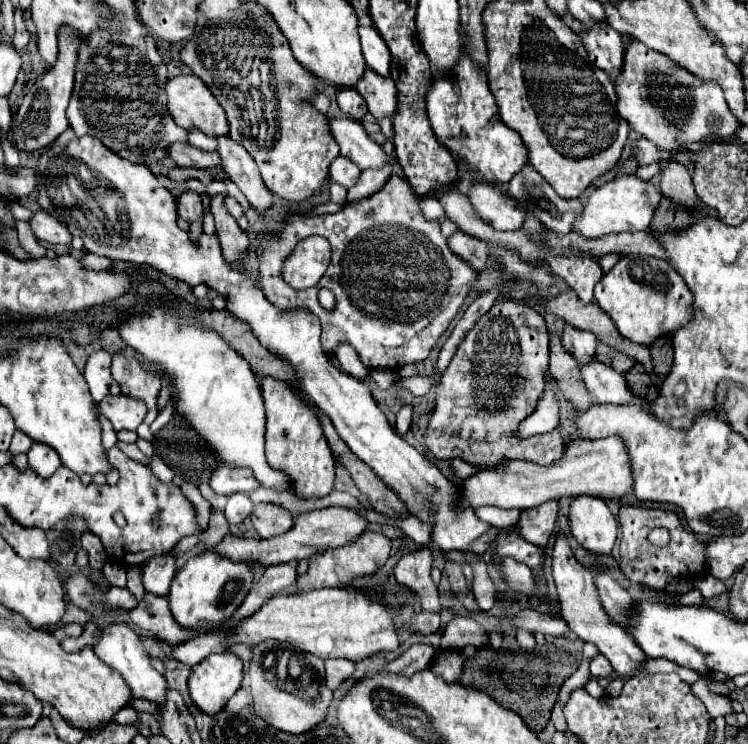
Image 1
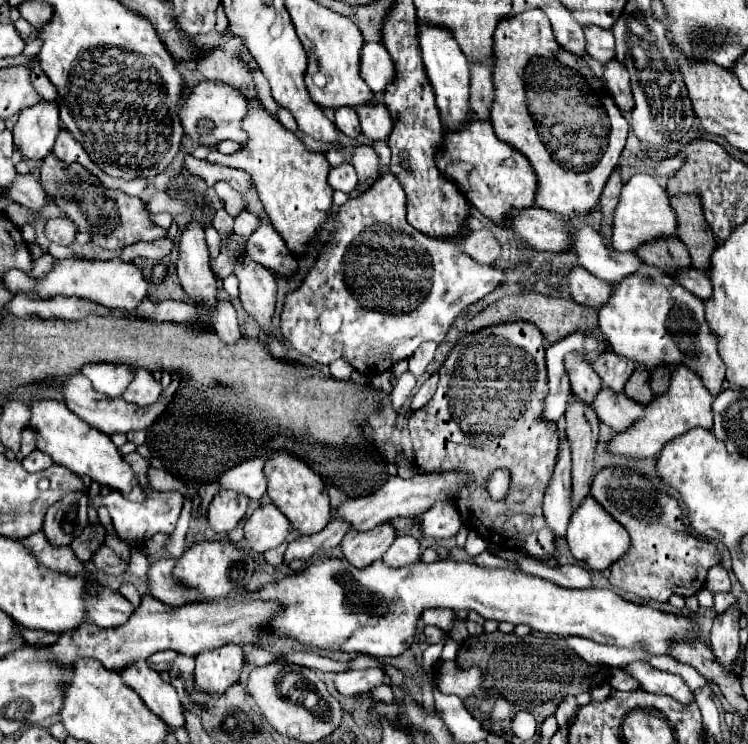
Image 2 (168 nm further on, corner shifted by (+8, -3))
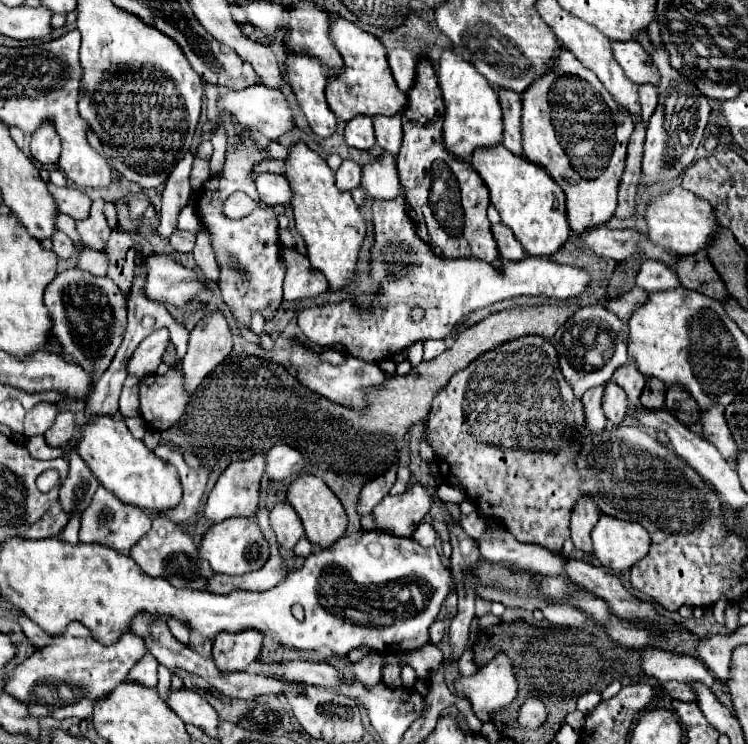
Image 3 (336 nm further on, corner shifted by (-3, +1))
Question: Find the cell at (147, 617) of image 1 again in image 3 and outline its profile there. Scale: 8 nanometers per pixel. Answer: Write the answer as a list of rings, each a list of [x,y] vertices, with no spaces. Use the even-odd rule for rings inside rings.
[[[71,622],[65,634],[53,636],[53,644],[37,648],[35,654],[25,658],[5,680],[5,692],[15,700],[29,706],[29,714],[35,718],[79,718],[85,720],[93,712],[93,700],[109,694],[119,682],[123,682],[129,670],[147,654],[147,642],[135,636],[131,630],[123,632],[115,644],[101,644],[91,638],[91,632],[79,624]],[[59,684],[83,688],[83,692],[71,698],[59,696]],[[91,698],[91,700],[89,700]]]

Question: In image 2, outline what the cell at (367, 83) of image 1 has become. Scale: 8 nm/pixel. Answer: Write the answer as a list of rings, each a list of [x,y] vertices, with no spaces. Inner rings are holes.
[[[376,102],[372,108],[356,108],[356,112],[360,116],[362,134],[366,134],[372,142],[388,140],[392,128],[394,128],[394,122],[392,122],[390,112],[380,102]]]

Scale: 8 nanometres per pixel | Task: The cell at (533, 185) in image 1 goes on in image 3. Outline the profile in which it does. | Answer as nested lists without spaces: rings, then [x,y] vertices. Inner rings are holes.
[[[645,258],[641,262],[641,268],[637,272],[637,278],[635,278],[635,284],[647,292],[657,292],[657,290],[669,290],[669,288],[677,288],[681,286],[677,276],[675,276],[675,270],[667,268],[667,264],[659,262],[659,260],[651,260],[651,258]]]

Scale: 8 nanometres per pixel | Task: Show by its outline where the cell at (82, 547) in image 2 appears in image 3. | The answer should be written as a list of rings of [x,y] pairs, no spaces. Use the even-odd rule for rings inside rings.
[[[99,484],[89,508],[83,512],[81,516],[81,530],[79,530],[79,538],[85,544],[103,544],[107,548],[113,548],[117,552],[127,554],[129,548],[149,532],[151,528],[151,518],[141,510],[135,508],[131,504],[121,502],[113,492],[109,492],[107,488],[103,488]]]

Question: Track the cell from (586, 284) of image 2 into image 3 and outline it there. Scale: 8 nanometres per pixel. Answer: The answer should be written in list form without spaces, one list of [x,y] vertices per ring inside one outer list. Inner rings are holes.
[[[635,286],[633,290],[629,290],[629,292],[625,292],[625,294],[617,296],[617,298],[607,298],[607,300],[603,302],[603,306],[605,306],[609,312],[613,312],[615,316],[619,316],[619,320],[627,322],[629,316],[631,316],[631,310],[637,308],[639,304],[643,304],[643,300],[647,300],[647,292]]]

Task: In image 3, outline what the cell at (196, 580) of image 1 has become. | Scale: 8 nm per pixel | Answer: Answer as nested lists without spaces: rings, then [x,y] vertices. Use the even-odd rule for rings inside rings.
[[[237,518],[237,520],[223,520],[213,524],[199,546],[199,558],[207,560],[211,568],[219,574],[233,574],[243,576],[253,570],[259,570],[269,558],[269,544],[263,538],[255,518]]]

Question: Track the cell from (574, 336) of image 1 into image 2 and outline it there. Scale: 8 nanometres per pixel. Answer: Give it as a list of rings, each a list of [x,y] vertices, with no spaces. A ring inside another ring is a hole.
[[[572,354],[566,358],[566,362],[568,362],[568,376],[576,398],[582,400],[584,404],[592,404],[592,400],[604,388],[604,382],[592,370],[592,366],[584,362],[584,354]]]

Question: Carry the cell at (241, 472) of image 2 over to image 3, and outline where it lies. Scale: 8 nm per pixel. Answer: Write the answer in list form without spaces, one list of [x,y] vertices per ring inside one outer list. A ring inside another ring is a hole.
[[[273,446],[265,452],[265,474],[273,482],[283,482],[303,468],[303,456],[291,446]]]

